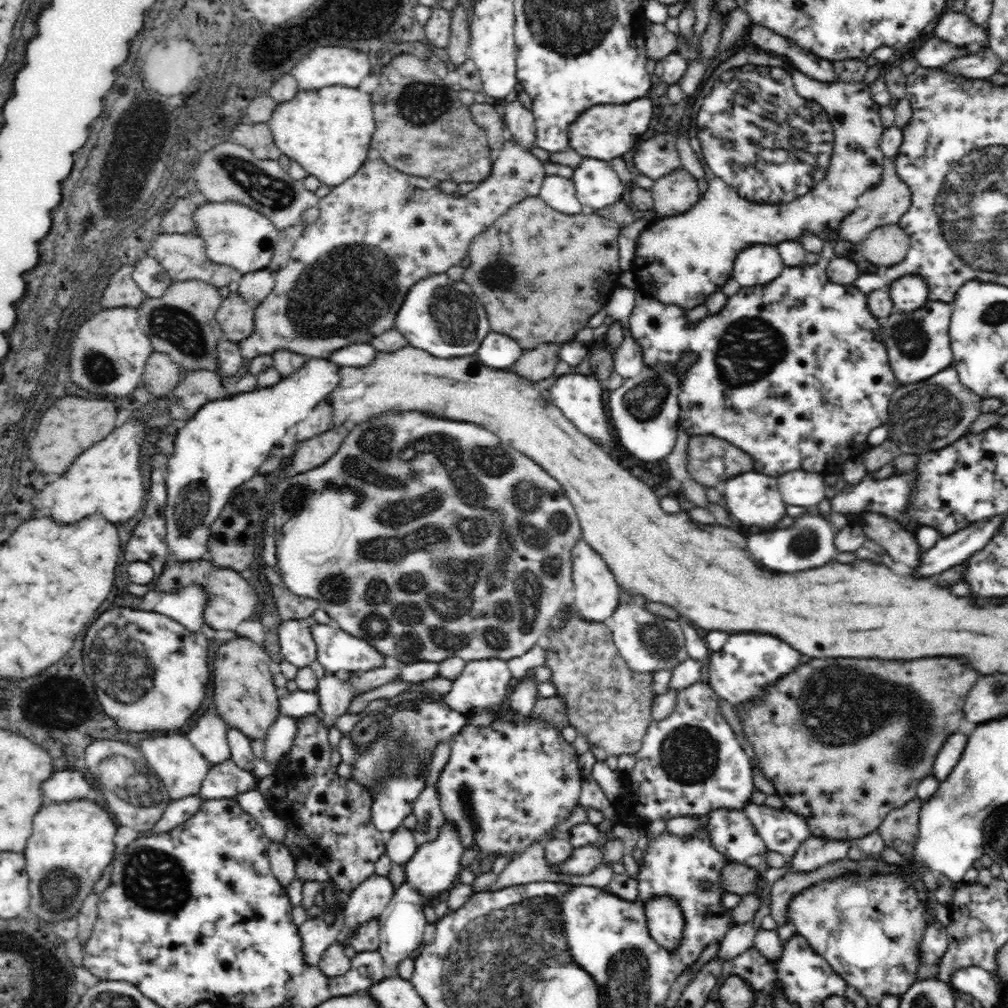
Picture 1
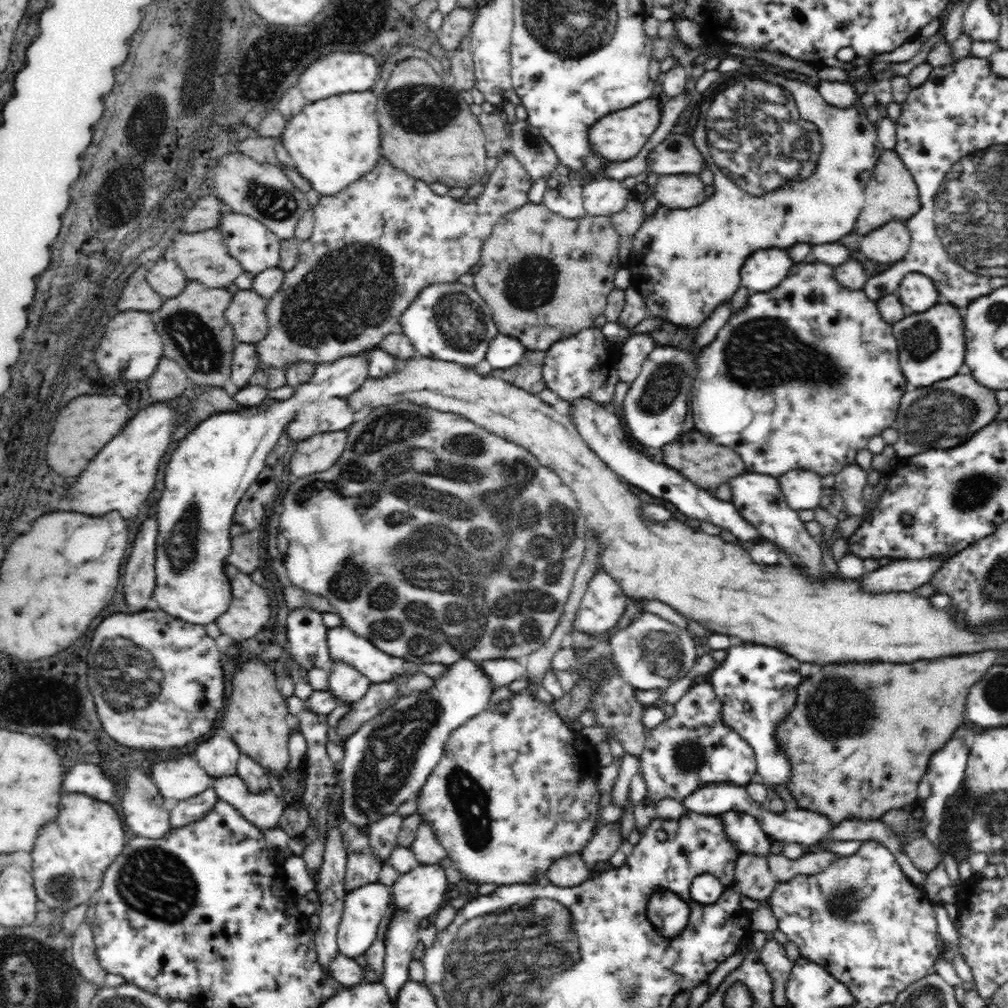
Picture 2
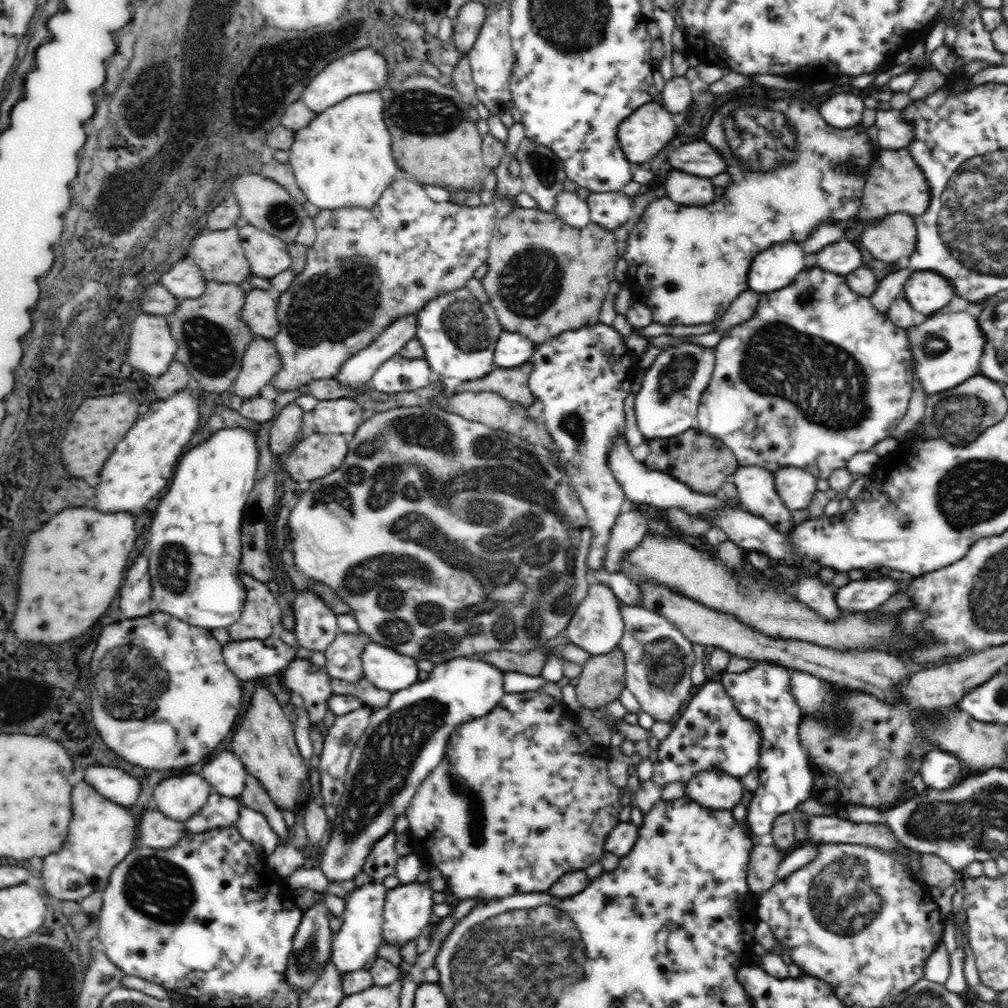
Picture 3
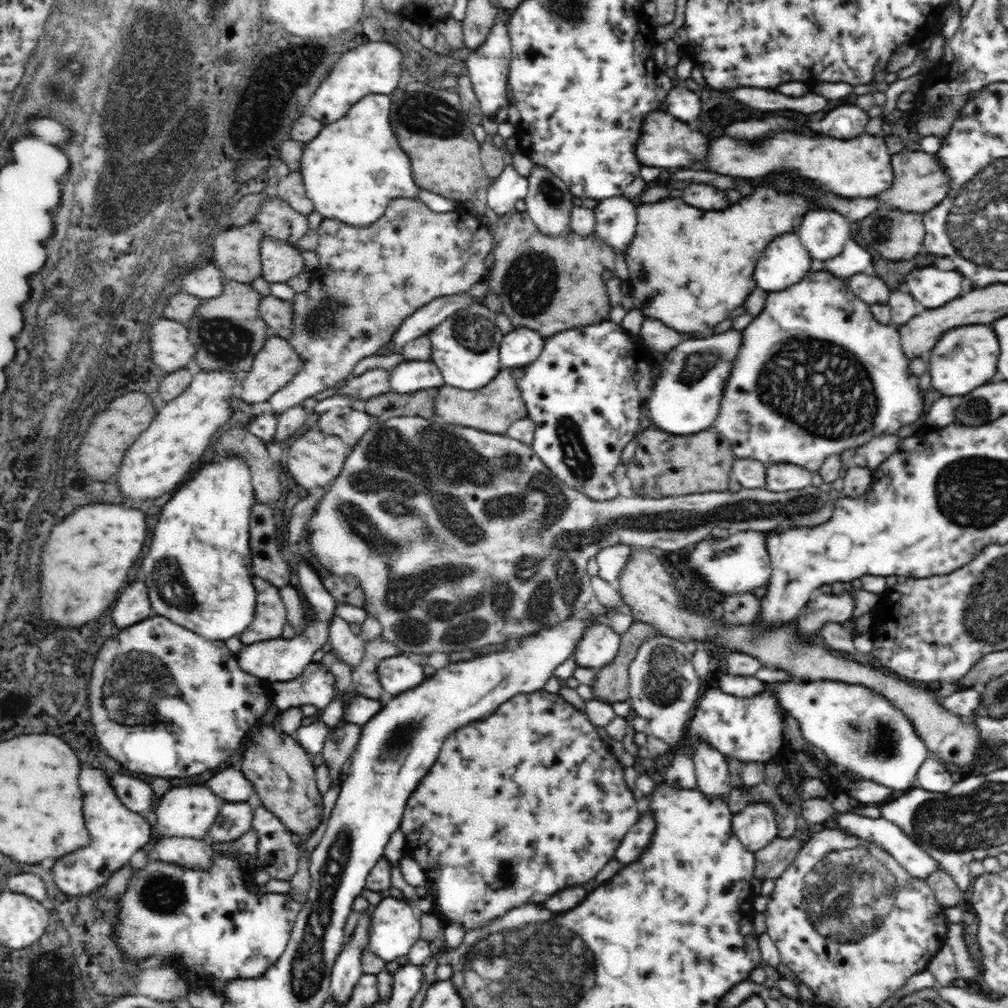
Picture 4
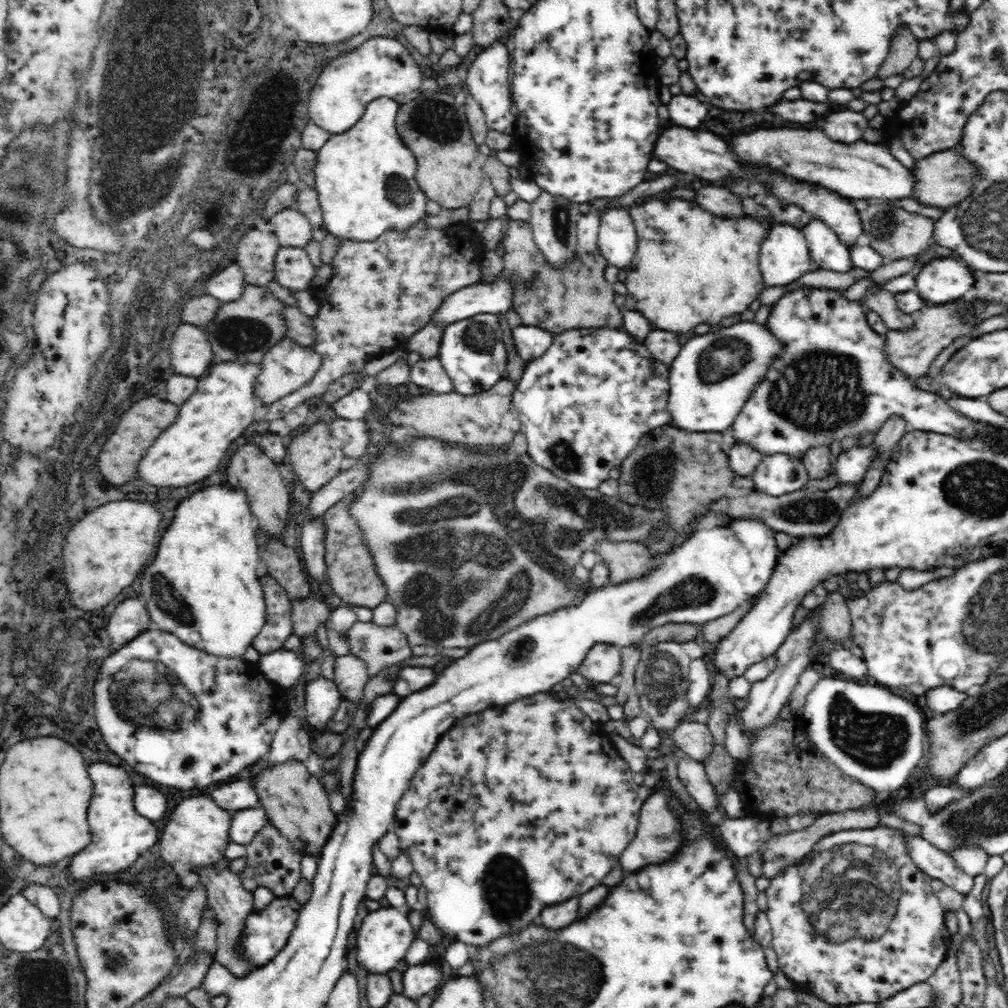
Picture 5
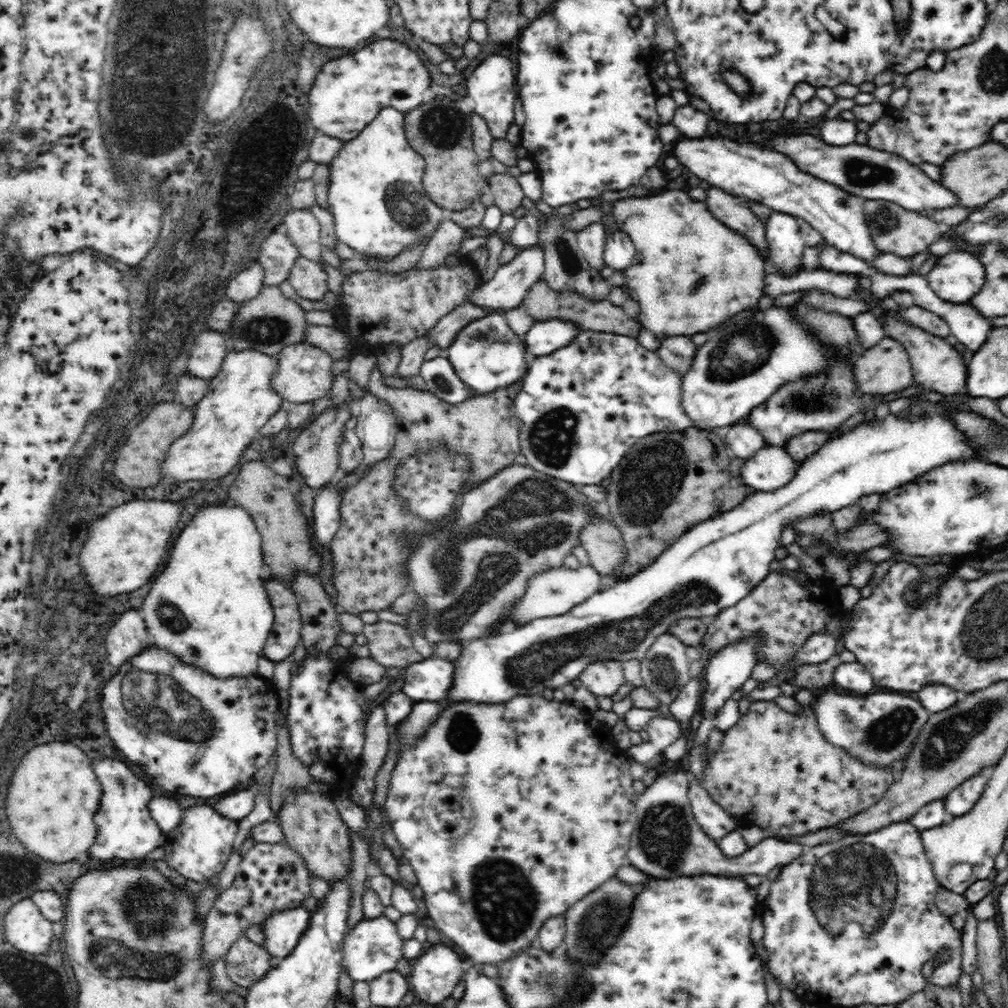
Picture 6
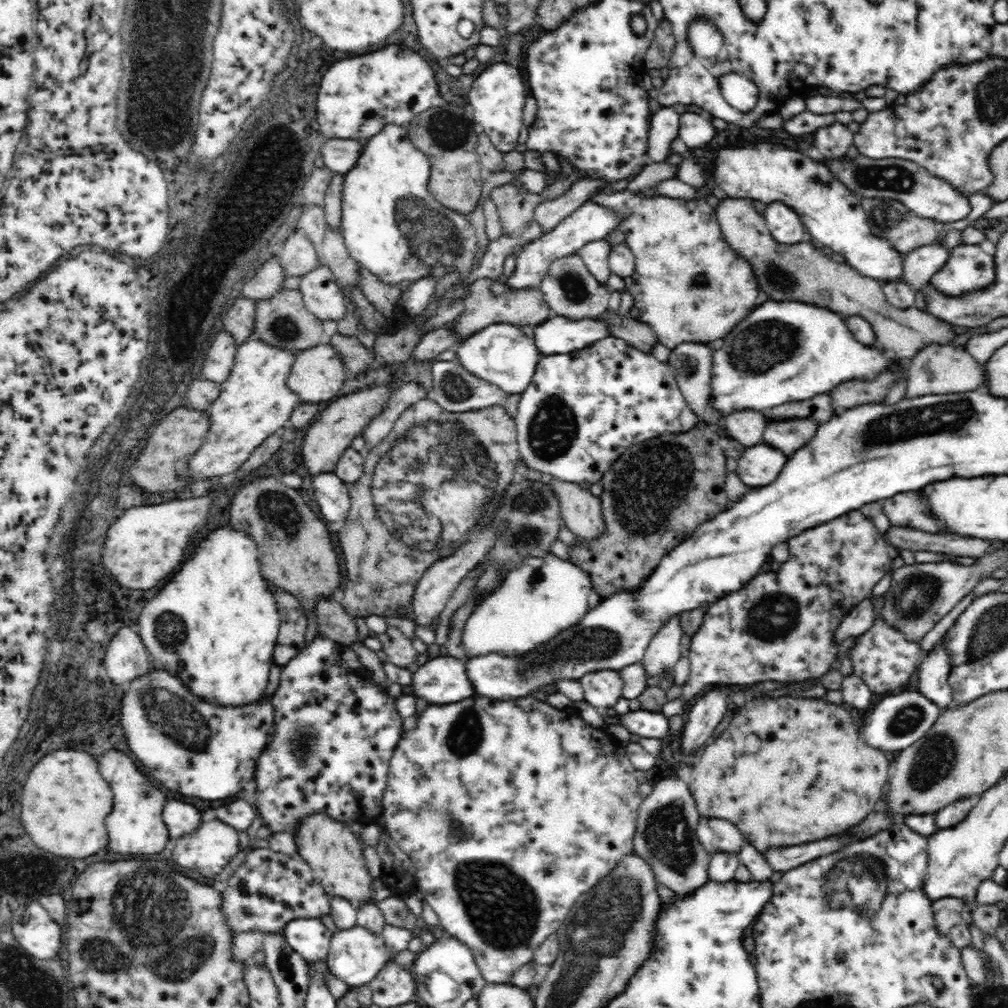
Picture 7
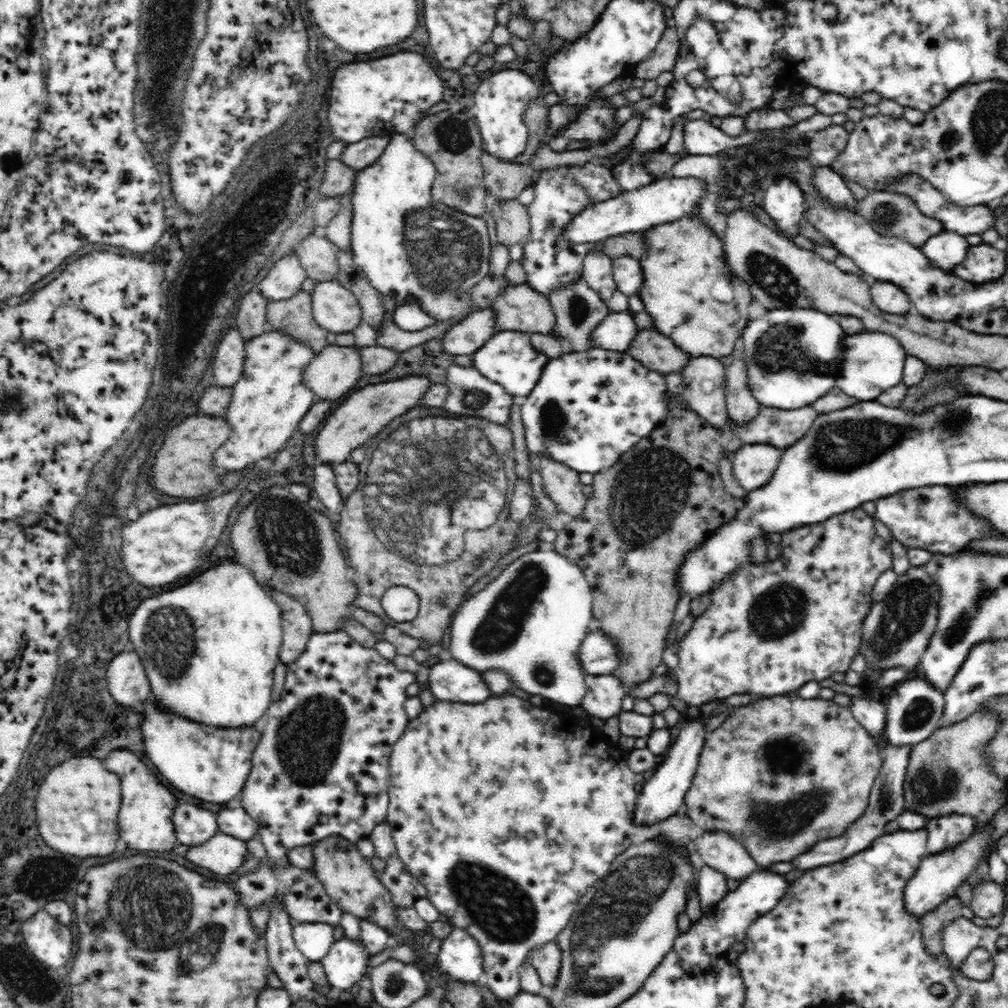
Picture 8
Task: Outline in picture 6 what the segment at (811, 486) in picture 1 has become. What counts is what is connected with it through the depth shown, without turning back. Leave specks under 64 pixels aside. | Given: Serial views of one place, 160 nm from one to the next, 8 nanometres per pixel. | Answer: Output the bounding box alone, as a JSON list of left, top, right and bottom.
[741,445,798,492]

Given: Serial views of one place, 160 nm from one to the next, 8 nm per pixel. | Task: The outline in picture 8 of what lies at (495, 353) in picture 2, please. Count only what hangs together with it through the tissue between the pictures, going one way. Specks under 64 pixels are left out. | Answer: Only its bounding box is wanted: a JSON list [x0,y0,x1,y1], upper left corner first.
[591,312,638,351]

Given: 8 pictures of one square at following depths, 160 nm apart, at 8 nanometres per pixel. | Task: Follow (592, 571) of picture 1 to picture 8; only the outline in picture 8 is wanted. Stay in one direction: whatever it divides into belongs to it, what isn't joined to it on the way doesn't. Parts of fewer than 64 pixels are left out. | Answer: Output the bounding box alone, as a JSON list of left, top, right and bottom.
[581,676,627,721]

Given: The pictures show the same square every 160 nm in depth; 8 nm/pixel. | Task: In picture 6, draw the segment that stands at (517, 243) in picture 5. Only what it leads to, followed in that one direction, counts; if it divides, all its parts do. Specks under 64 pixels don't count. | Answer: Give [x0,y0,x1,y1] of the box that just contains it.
[521,279,642,340]

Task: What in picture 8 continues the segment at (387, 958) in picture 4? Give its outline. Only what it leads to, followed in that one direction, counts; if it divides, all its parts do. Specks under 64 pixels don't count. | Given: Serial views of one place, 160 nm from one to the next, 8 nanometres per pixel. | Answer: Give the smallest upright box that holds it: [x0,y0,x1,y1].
[320,936,370,993]

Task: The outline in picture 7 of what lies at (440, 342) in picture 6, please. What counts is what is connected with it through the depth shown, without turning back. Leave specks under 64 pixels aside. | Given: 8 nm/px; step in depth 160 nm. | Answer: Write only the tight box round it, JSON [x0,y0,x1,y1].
[453,278,552,338]

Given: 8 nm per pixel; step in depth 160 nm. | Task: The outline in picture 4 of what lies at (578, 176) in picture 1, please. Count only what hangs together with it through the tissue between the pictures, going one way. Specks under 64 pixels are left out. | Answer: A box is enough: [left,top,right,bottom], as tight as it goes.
[595,197,637,254]

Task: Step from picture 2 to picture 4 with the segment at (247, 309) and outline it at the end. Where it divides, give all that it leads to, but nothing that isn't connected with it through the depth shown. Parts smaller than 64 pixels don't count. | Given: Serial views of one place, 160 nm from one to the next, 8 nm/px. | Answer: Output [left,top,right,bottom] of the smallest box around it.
[259,295,292,340]

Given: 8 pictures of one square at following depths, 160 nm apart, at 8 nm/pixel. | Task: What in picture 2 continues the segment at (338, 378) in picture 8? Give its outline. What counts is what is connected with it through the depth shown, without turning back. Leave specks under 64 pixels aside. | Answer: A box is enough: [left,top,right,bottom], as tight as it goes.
[231,342,260,390]

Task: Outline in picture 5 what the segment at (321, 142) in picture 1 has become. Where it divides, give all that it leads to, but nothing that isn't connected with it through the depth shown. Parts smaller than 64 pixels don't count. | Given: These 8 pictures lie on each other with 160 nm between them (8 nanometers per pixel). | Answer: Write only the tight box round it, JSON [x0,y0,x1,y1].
[313,97,429,241]

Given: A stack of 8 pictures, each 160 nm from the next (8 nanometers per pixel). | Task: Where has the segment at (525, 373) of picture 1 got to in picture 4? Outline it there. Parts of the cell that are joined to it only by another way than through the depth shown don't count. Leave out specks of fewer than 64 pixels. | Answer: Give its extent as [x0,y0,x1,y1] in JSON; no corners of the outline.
[434,368,527,435]

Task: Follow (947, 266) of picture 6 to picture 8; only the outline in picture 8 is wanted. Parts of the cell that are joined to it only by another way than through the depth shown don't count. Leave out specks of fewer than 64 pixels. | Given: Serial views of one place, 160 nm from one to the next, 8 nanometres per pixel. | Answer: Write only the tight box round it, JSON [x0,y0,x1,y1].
[950,245,1005,284]

